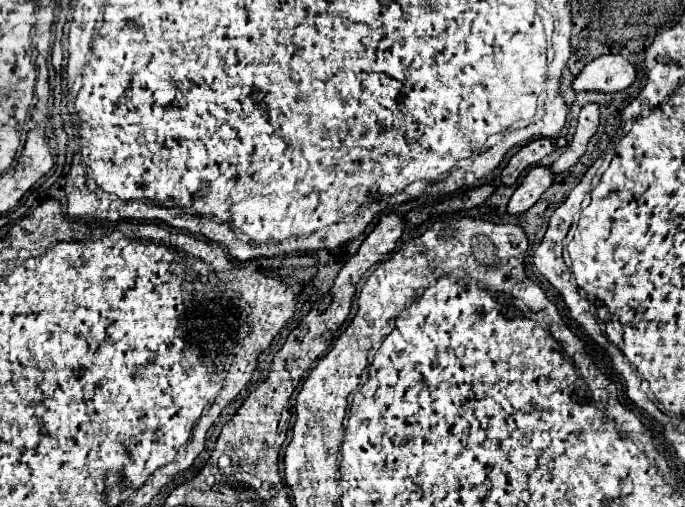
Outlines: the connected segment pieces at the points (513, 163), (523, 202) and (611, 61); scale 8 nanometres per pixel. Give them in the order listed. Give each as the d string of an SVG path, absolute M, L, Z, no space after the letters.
M535 139L527 145L523 145L507 163L507 167L501 173L501 181L503 185L515 185L517 177L521 175L521 171L525 171L531 165L537 165L543 157L551 155L557 149L557 141L555 139Z
M533 167L523 177L521 185L515 189L515 193L507 205L507 213L509 215L521 215L521 213L529 211L537 203L541 193L547 191L551 181L553 181L553 173L547 167Z
M601 55L587 63L573 79L573 91L615 93L627 89L635 79L635 69L621 55Z

